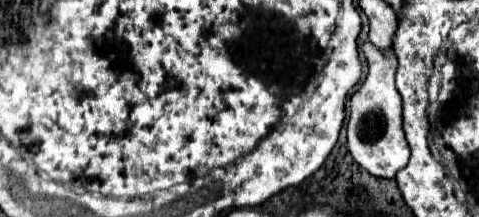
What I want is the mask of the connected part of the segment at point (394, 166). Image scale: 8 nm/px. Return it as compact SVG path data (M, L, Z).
M364 44L362 52L368 58L368 76L360 90L350 100L348 120L348 150L352 158L376 178L392 180L396 172L408 164L410 148L402 130L402 100L394 86L394 74L398 68L396 56L382 56L372 44Z

